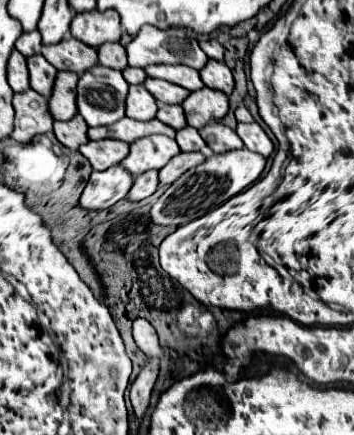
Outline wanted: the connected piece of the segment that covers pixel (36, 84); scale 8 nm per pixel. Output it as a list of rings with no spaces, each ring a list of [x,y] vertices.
[[[43,55],[29,57],[27,67],[29,67],[29,75],[31,75],[31,89],[49,99],[57,71],[53,71],[53,67],[49,67],[49,63],[45,63]]]

